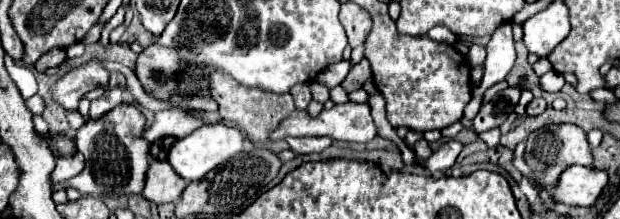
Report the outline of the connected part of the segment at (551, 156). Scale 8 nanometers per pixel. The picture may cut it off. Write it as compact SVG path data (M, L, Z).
M575 124L543 126L535 132L531 132L525 144L527 144L525 162L529 162L529 166L533 166L533 170L537 170L537 182L541 182L541 188L543 186L553 186L553 182L557 180L557 174L561 174L561 170L565 170L565 166L573 166L573 164L591 166L593 164L591 146L587 142L587 136Z

